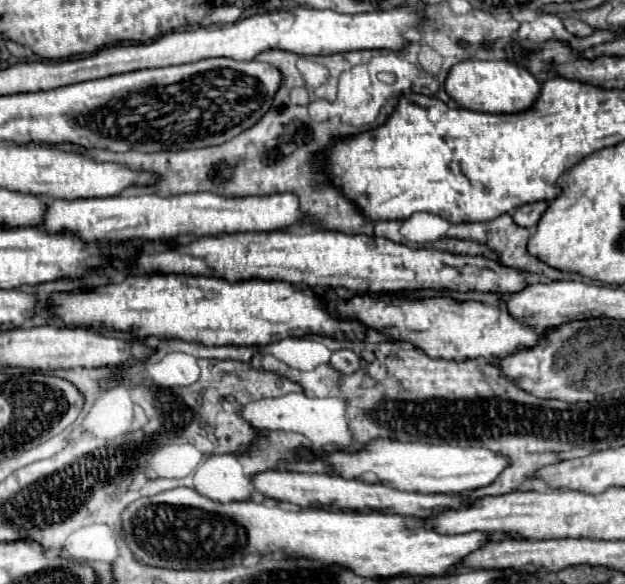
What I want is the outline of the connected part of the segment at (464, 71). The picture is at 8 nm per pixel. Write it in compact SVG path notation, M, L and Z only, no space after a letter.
M465 60L447 76L447 94L463 108L491 114L519 114L529 110L541 92L539 80L523 66L503 60Z

